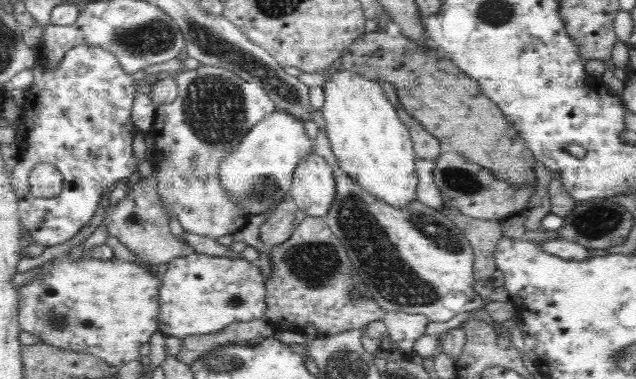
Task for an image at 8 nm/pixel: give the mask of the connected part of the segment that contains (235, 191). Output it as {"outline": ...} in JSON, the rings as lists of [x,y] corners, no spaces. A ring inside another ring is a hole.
{"outline":[[[276,110],[255,124],[235,151],[221,162],[219,181],[225,193],[229,193],[246,214],[263,213],[290,196],[293,173],[306,157],[314,153],[312,139],[303,124],[301,119]]]}

